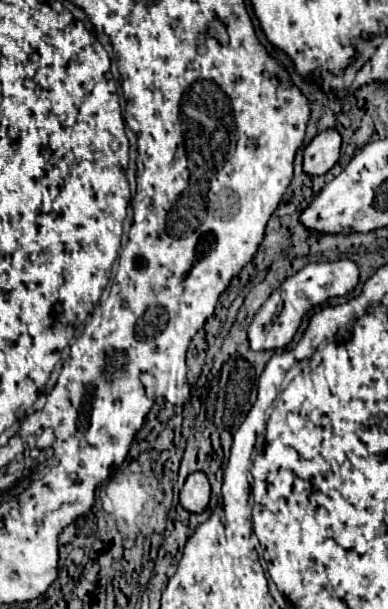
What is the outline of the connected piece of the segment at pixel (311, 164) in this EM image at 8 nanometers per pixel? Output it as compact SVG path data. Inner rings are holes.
M337 129L321 131L303 153L303 169L309 175L327 173L339 159L341 151L341 135Z

